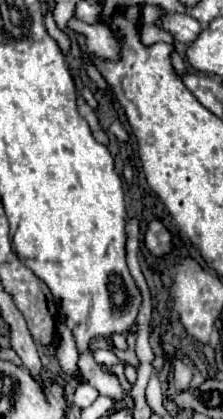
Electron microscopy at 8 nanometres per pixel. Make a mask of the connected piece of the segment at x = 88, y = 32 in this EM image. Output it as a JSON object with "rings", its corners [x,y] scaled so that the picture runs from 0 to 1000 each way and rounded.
{"rings":[[[327,38],[300,53],[300,67],[381,81],[381,91],[390,91],[390,124],[399,129],[426,129],[426,134],[453,134],[453,138],[480,138],[480,143],[516,143],[534,134],[525,91],[498,81],[480,57],[462,57],[462,53],[390,57],[390,53],[372,53],[372,48]]]}

